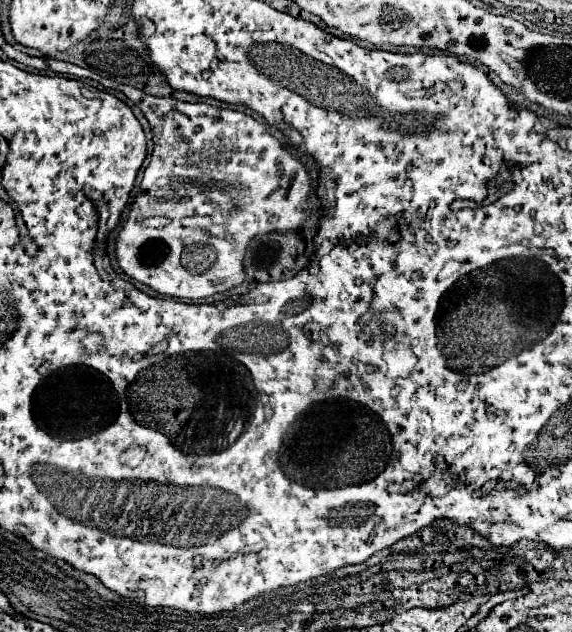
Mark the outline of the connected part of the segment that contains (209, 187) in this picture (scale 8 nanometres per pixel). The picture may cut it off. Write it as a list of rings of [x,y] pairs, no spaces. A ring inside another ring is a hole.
[[[57,61],[57,73],[93,79],[103,87],[123,91],[143,111],[151,127],[159,131],[163,145],[155,145],[139,193],[115,241],[117,263],[131,279],[145,283],[161,295],[183,299],[211,297],[243,281],[243,253],[251,237],[263,231],[300,230],[307,209],[309,175],[267,133],[265,125],[251,115],[207,103],[151,97],[67,61]],[[217,227],[221,227],[219,233]],[[191,247],[195,247],[195,257],[185,253]]]

